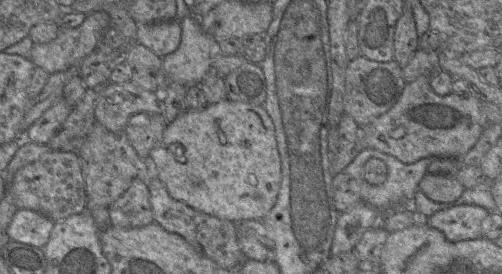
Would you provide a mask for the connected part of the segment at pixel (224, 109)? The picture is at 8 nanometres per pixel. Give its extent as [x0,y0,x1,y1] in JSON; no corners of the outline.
[149,99,281,224]

